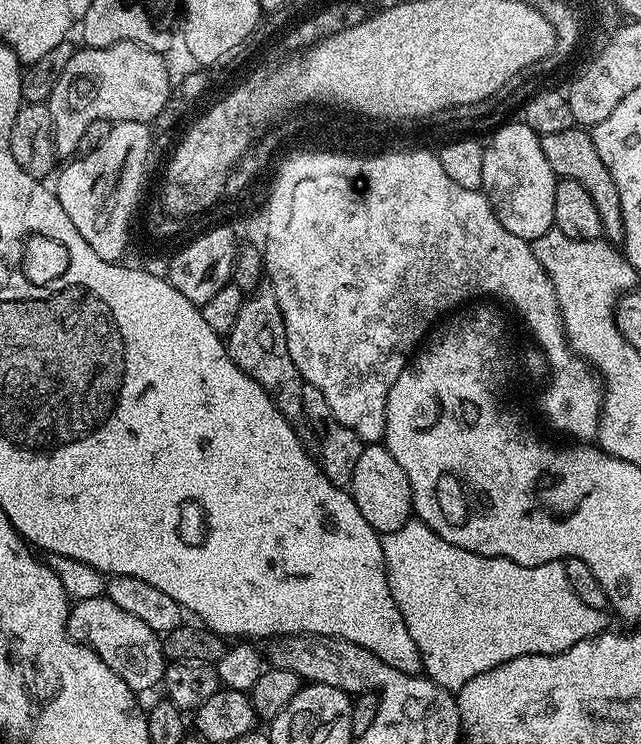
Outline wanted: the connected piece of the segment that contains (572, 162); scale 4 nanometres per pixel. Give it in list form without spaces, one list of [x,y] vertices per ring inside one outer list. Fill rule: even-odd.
[[[574,126],[570,130],[562,130],[559,134],[546,134],[540,137],[544,161],[552,167],[557,177],[573,180],[586,190],[590,190],[590,198],[594,198],[594,206],[602,217],[603,239],[609,242],[620,242],[624,239],[624,219],[622,218],[622,198],[618,194],[618,186],[614,178],[610,178],[610,170],[606,162],[602,162],[602,154],[592,141],[591,131]]]

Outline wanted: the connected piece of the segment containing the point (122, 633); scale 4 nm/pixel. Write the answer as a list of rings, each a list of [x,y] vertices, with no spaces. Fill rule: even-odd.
[[[107,595],[75,601],[68,614],[68,634],[77,644],[92,648],[134,693],[148,692],[163,681],[166,661],[161,637],[122,606],[114,606]]]

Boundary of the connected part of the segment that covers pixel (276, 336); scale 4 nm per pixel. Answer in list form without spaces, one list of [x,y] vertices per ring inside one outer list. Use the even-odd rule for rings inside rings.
[[[264,282],[242,302],[242,310],[238,310],[238,318],[228,331],[226,347],[230,358],[240,369],[278,406],[278,410],[293,426],[305,423],[302,406],[302,386],[304,379],[300,376],[298,366],[294,366],[294,358],[290,358],[290,346],[286,342],[286,326],[282,318],[282,310],[278,306],[278,298],[272,285]]]

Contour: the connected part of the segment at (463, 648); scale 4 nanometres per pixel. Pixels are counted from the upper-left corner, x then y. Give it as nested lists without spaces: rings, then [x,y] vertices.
[[[415,518],[408,520],[402,530],[394,530],[383,537],[384,542],[384,565],[388,571],[388,585],[394,594],[394,602],[406,622],[406,630],[410,630],[410,638],[414,638],[414,646],[418,646],[418,654],[424,663],[422,672],[429,680],[433,680],[438,686],[442,686],[450,693],[459,692],[470,678],[478,678],[478,674],[486,674],[486,670],[494,670],[494,666],[502,666],[502,662],[510,662],[519,656],[530,654],[558,654],[570,650],[578,642],[582,642],[587,636],[596,636],[599,632],[609,627],[609,613],[605,610],[594,610],[594,606],[586,606],[581,602],[578,594],[570,587],[566,579],[566,570],[561,561],[546,562],[542,566],[518,566],[518,562],[510,562],[506,558],[494,558],[493,556],[479,556],[462,546],[454,546],[454,542],[446,542],[446,538],[438,538],[430,526],[426,526]]]

